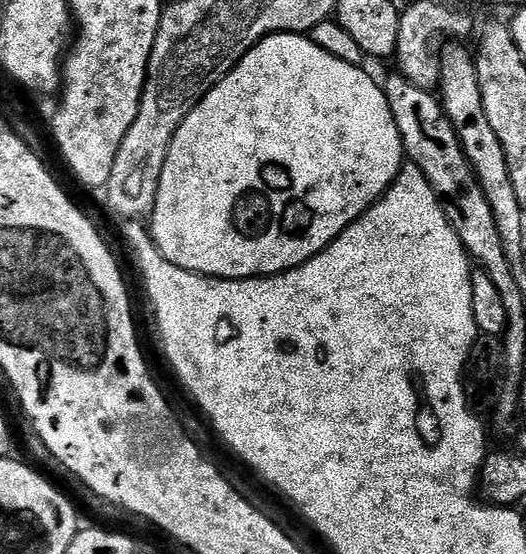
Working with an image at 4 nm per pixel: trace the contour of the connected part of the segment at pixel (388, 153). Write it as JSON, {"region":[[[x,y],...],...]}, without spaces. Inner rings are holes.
{"region":[[[273,34],[270,38],[261,39],[226,78],[219,80],[219,84],[215,84],[215,88],[203,96],[201,103],[189,113],[187,120],[183,120],[171,140],[167,164],[163,164],[163,176],[159,180],[159,192],[151,215],[151,241],[157,251],[171,264],[190,270],[193,274],[204,274],[210,278],[263,278],[294,270],[327,249],[341,235],[342,230],[359,220],[359,216],[366,214],[388,192],[389,185],[395,181],[407,158],[384,89],[363,71],[361,66],[335,60],[331,52],[323,52],[323,48],[316,46],[307,36]]]}

